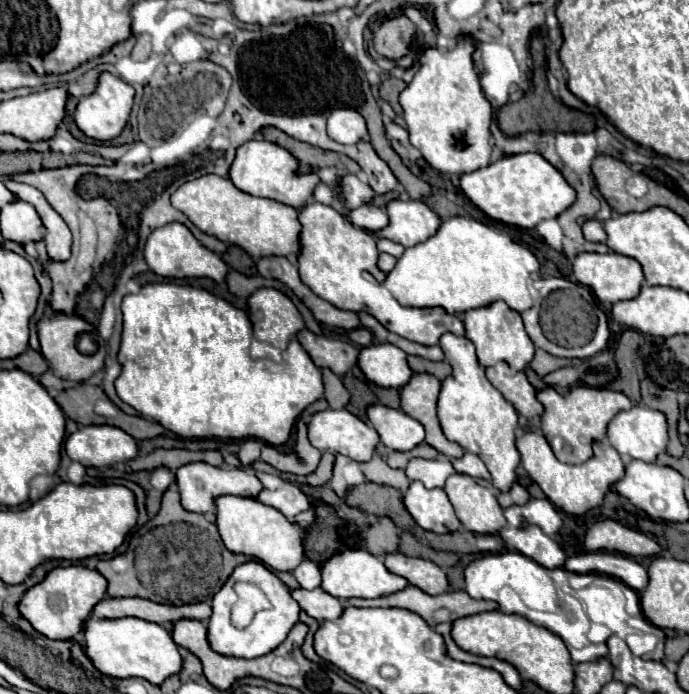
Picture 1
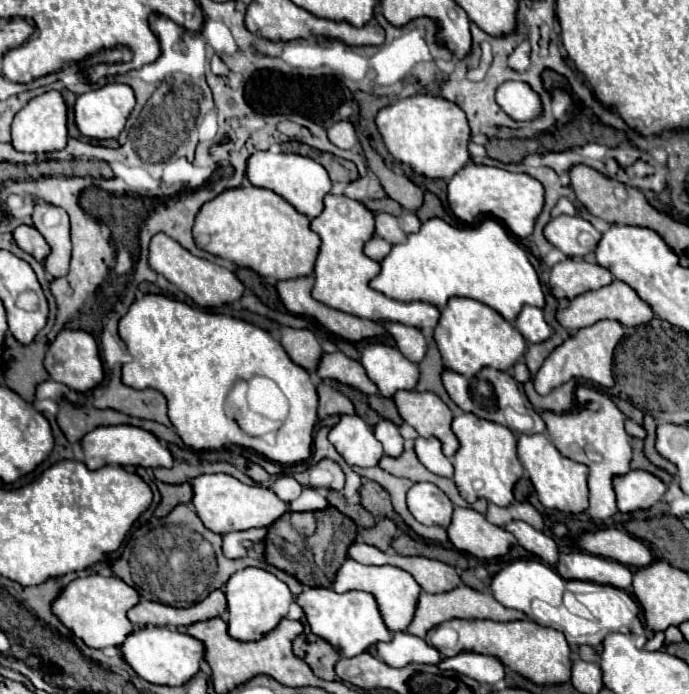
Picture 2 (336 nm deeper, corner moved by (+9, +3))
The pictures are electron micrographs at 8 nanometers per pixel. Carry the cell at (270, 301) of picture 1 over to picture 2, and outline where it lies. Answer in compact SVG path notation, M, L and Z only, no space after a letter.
M281 327L281 345L285 347L287 355L307 371L315 371L317 361L321 357L321 345L317 337L309 329L291 329Z

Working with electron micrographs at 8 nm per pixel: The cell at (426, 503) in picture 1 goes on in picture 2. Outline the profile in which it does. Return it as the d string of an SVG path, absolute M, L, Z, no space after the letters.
M415 483L407 493L407 507L423 525L441 525L447 529L451 523L453 503L433 483Z

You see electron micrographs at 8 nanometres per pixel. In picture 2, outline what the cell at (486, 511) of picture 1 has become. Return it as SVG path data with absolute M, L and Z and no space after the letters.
M455 507L453 521L447 527L449 541L465 553L471 553L479 559L501 557L509 551L515 537L485 519L483 513L471 507Z

